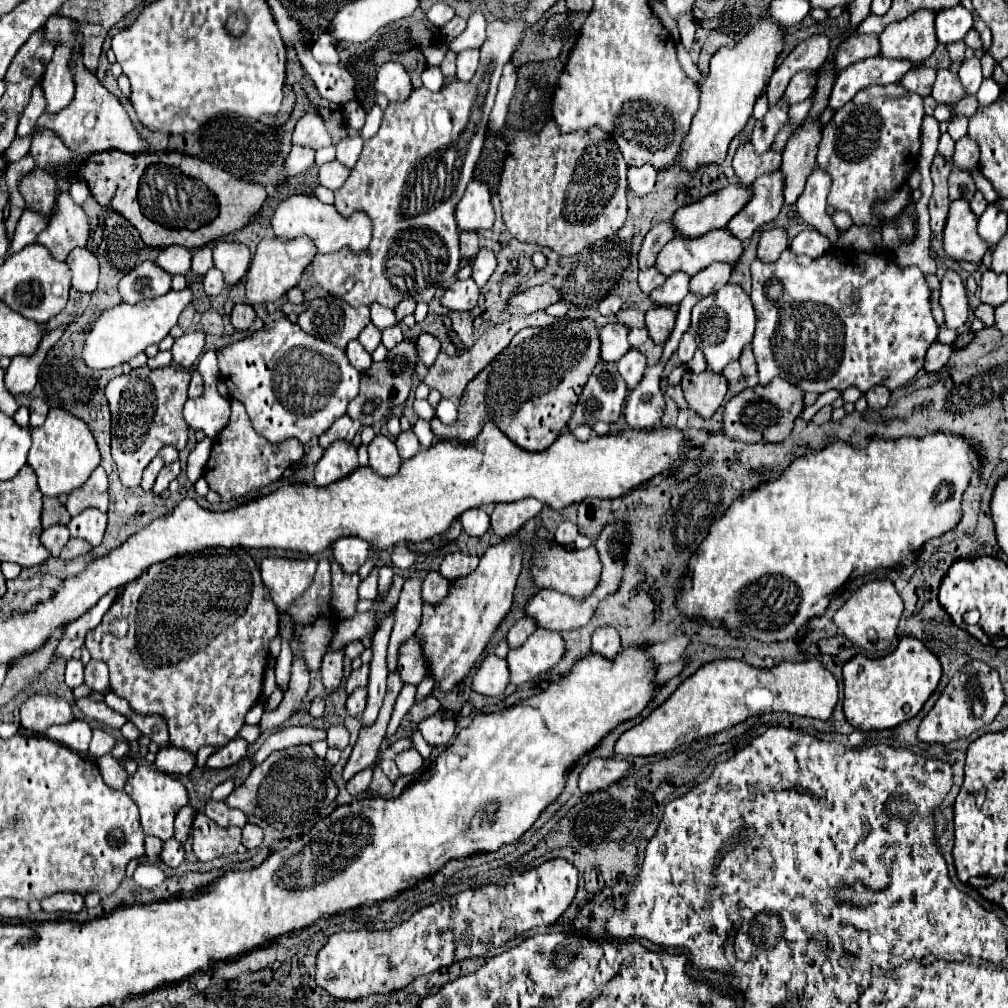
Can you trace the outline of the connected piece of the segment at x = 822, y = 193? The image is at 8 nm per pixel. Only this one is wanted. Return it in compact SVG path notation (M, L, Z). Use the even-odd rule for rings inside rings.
M814 169L812 175L808 175L808 179L806 179L806 189L798 197L796 207L798 207L798 215L808 225L818 229L822 235L826 235L832 241L832 245L836 245L840 231L832 223L832 217L826 213L826 197L828 197L830 183L832 183L832 179L828 179L826 171Z

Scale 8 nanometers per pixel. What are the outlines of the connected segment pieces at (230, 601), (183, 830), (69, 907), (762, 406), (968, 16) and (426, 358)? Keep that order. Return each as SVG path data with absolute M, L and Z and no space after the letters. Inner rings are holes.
M236 547L232 551L220 549L220 551L200 551L200 555L182 555L178 561L168 559L168 563L154 563L152 567L148 567L148 571L144 571L144 575L140 575L140 579L136 579L136 583L128 583L128 587L124 587L124 591L112 603L108 613L102 617L100 625L86 635L86 649L90 651L92 659L100 659L108 665L110 687L116 695L126 699L136 713L142 713L142 715L160 713L168 721L172 745L186 747L188 751L198 753L198 749L204 743L224 747L242 729L244 715L248 713L248 709L254 703L258 703L258 699L262 695L262 677L264 677L264 667L266 667L266 659L268 659L268 645L276 635L278 635L278 609L272 603L272 597L268 595L268 589L262 583L260 569L242 547ZM124 617L128 619L128 631L122 637L122 619Z
M186 805L178 811L176 815L176 823L174 823L174 837L180 841L180 843L186 843L188 835L190 835L190 829L192 829L192 821L194 821L194 807L192 805Z
M60 893L60 895L52 895L48 899L42 899L42 909L44 911L70 911L70 913L78 913L80 909L84 909L84 899L82 895L76 893Z
M776 377L768 385L756 385L752 389L744 389L726 403L724 433L726 437L742 443L764 443L764 441L778 443L790 435L794 421L800 417L802 409L804 409L804 391Z
M962 5L950 7L948 11L938 11L936 35L940 43L950 45L954 41L960 41L970 29L972 29L972 13Z
M420 333L418 341L416 341L416 347L418 347L418 357L420 357L428 367L436 361L436 357L438 357L438 353L440 353L440 341L438 341L434 335L430 335L430 333Z

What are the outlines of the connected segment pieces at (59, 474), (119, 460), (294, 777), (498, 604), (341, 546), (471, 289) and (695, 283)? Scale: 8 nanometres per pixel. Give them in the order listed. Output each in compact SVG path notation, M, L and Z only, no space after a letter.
M50 409L42 427L32 429L32 449L28 453L28 465L38 475L38 487L42 495L58 497L82 487L90 473L100 463L100 451L90 427L64 409Z
M144 365L108 383L106 397L112 413L112 457L118 467L118 477L126 487L140 485L144 467L156 457L160 447L174 445L178 451L186 447L188 425L182 417L182 407L188 399L188 385L190 371L178 365L160 369Z
M296 745L290 749L274 751L264 763L256 765L248 779L236 787L224 799L224 803L248 815L260 817L276 829L300 827L300 831L306 833L316 825L316 821L324 819L336 807L336 793L338 789L328 775L324 759L316 757L310 745Z
M510 535L502 543L492 545L482 555L476 571L472 571L464 579L450 583L448 599L444 599L440 605L424 603L422 625L416 633L422 639L422 653L426 657L428 669L434 673L436 685L442 691L450 691L466 677L466 673L476 665L490 637L510 611L516 579L522 571L522 557L522 539L518 535Z
M342 537L334 543L332 549L334 561L338 561L340 567L344 567L344 571L356 573L362 563L370 557L370 545L366 539L360 537Z
M472 279L454 281L440 297L440 305L450 311L468 311L476 305L478 295L480 295L480 289Z
M712 263L708 265L704 271L698 271L692 281L690 281L690 289L698 293L698 299L710 295L712 291L720 289L724 283L728 283L732 273L732 265L730 263Z

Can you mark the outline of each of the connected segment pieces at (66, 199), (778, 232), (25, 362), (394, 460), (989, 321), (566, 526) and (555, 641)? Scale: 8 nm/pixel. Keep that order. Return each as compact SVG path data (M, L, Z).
M64 191L58 197L58 213L52 223L38 235L38 243L50 249L50 253L64 261L74 247L84 247L90 237L88 215L80 205L72 201L72 197Z
M774 227L762 233L762 239L758 243L758 257L764 261L776 261L776 257L780 257L780 253L784 251L784 247L788 247L788 235L786 229Z
M58 327L56 331L44 333L40 347L32 355L16 355L12 357L8 369L4 371L4 385L12 395L30 393L38 381L38 367L44 361L48 349L62 337L66 327Z
M376 435L374 441L368 445L368 453L370 453L370 467L378 475L390 477L390 475L396 475L396 471L400 469L402 459L400 459L396 445L390 437Z
M982 303L980 307L976 307L976 309L974 309L974 317L982 319L982 321L984 321L984 325L994 325L994 307L992 307L992 305Z
M570 521L560 523L560 527L558 527L558 543L560 545L564 545L564 547L572 545L574 539L576 539L576 535L578 535L578 529L576 529L574 523L570 523Z
M536 629L520 647L508 649L506 663L510 681L522 685L536 679L540 673L552 669L564 655L564 639L550 629Z

